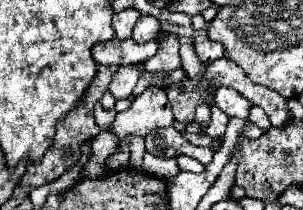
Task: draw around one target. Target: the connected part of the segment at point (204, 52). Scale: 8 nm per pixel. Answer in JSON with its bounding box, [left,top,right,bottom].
[192,30,224,64]

